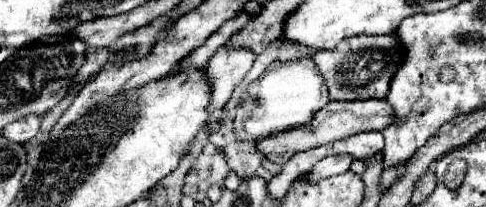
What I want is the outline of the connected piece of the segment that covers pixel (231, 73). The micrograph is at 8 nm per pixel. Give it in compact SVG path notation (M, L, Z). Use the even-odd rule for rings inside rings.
M222 45L222 47L216 49L216 53L212 55L212 59L210 59L208 65L206 65L210 83L212 83L212 107L210 107L210 111L222 109L222 107L230 101L230 97L232 97L234 91L238 89L240 81L244 79L244 75L252 69L254 59L256 59L256 55L254 55L248 47L230 47L230 45Z

